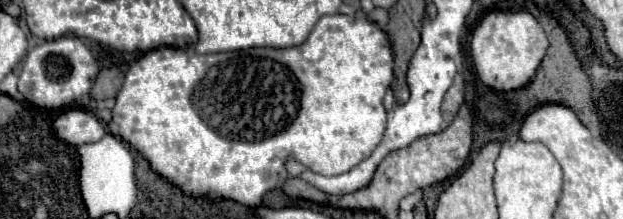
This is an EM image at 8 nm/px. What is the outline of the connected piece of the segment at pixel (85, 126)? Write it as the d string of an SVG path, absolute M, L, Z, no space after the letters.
M67 109L55 119L53 129L63 141L75 147L83 143L99 141L105 135L105 127L101 127L99 119L83 109Z

